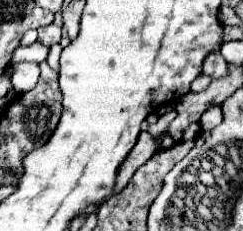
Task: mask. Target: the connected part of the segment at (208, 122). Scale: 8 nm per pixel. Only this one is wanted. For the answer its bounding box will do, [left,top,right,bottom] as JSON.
[199,108,221,130]

